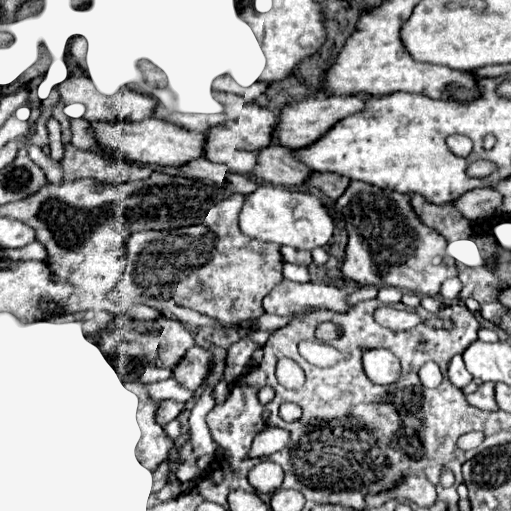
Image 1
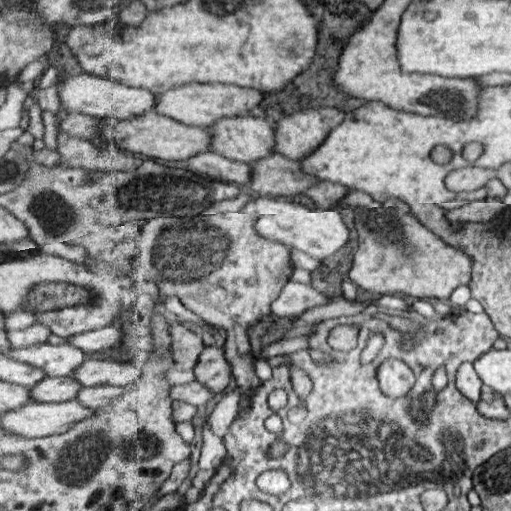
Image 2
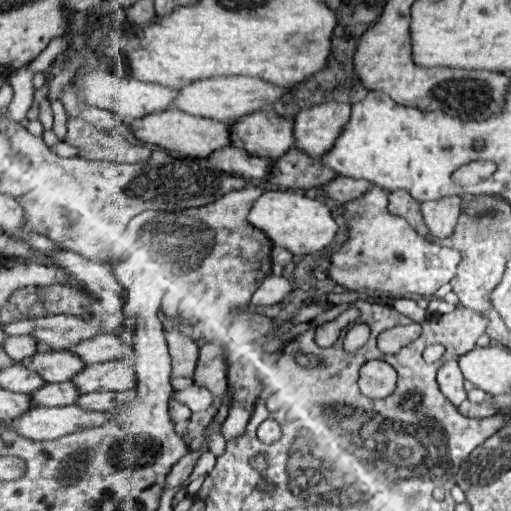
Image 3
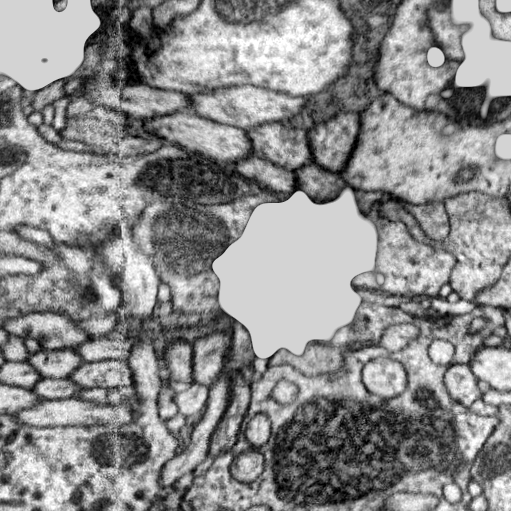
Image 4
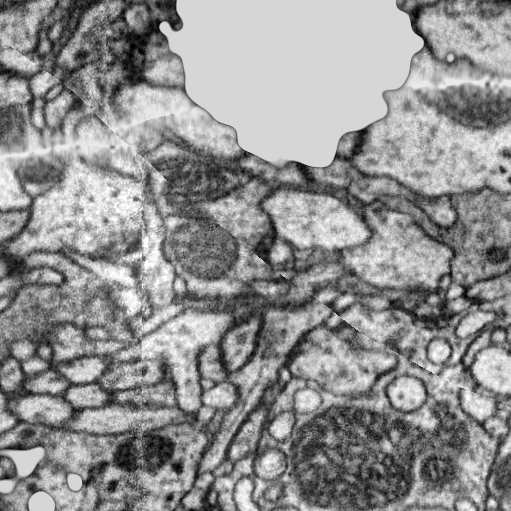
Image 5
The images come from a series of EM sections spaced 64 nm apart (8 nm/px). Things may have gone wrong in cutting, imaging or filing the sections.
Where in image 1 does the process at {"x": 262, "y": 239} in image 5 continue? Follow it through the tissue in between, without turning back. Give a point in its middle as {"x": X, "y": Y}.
{"x": 202, "y": 262}

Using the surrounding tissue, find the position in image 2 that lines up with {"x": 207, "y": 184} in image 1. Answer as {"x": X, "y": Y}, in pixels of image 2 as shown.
{"x": 197, "y": 178}

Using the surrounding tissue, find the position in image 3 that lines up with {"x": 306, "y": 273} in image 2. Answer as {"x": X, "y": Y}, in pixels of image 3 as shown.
{"x": 287, "y": 270}

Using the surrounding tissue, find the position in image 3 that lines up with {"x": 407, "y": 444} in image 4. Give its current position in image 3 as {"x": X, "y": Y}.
{"x": 398, "y": 445}

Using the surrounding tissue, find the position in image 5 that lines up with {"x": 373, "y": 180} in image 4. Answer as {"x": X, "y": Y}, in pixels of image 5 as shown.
{"x": 375, "y": 167}

